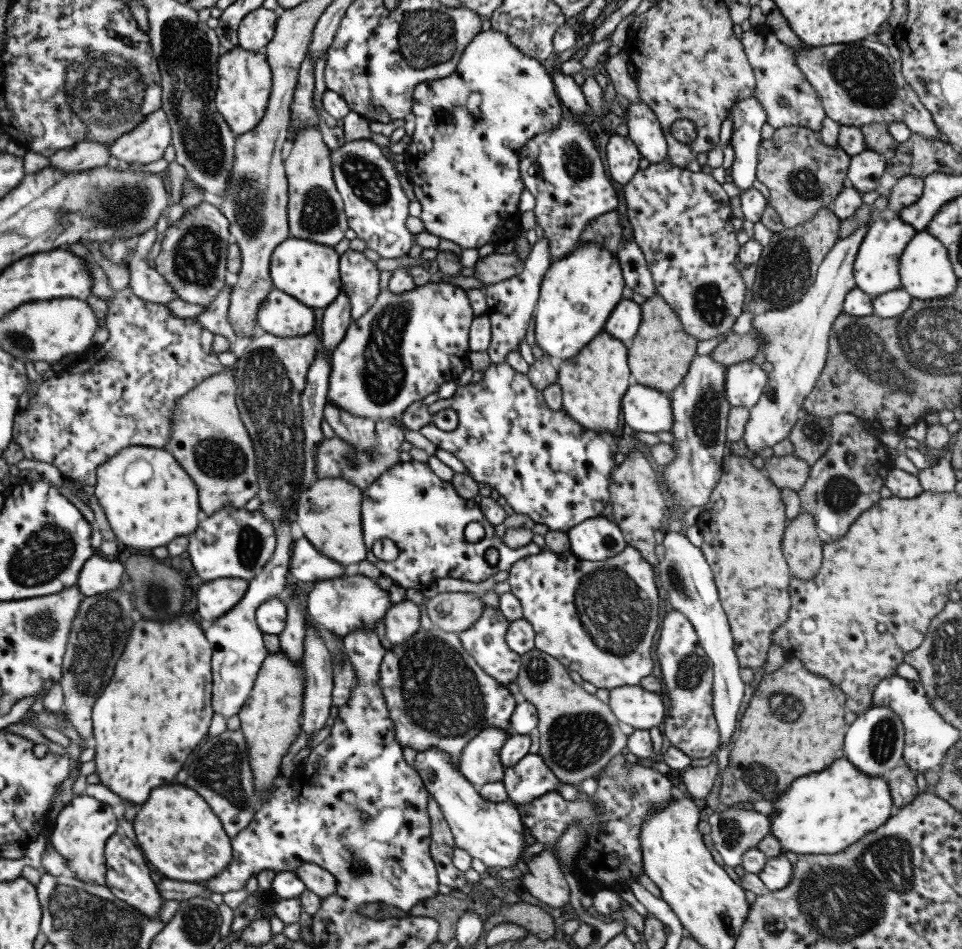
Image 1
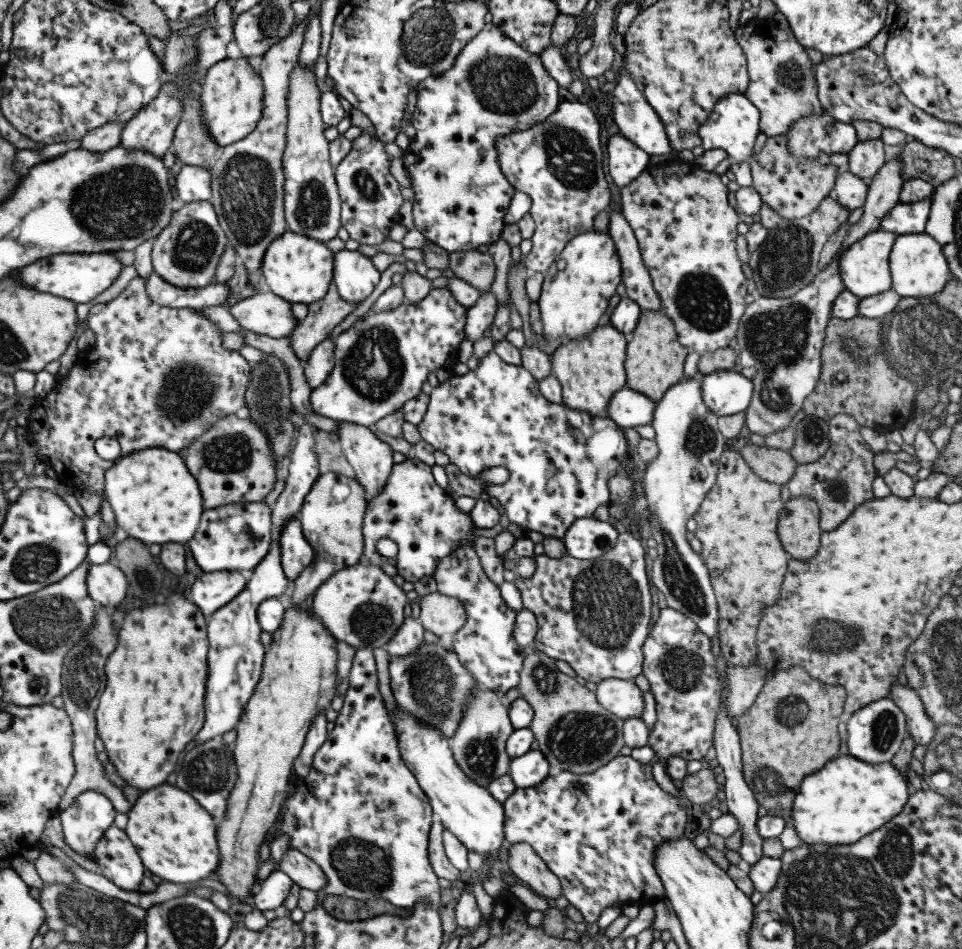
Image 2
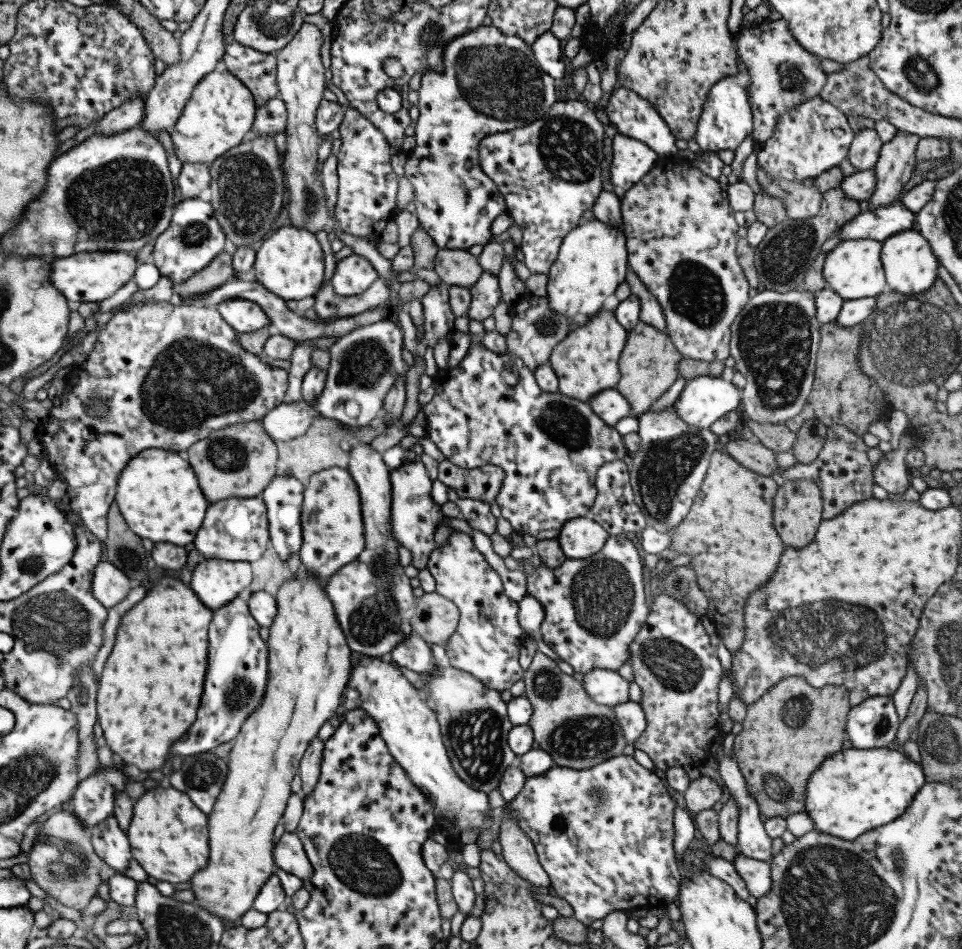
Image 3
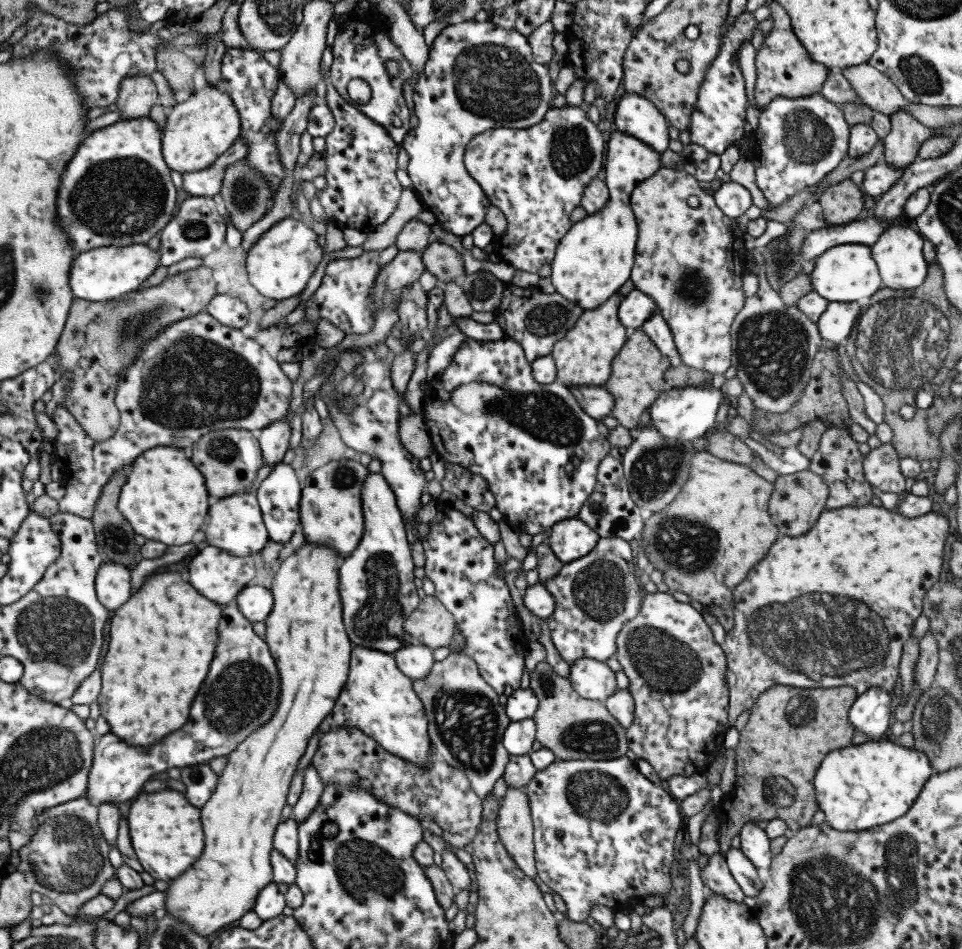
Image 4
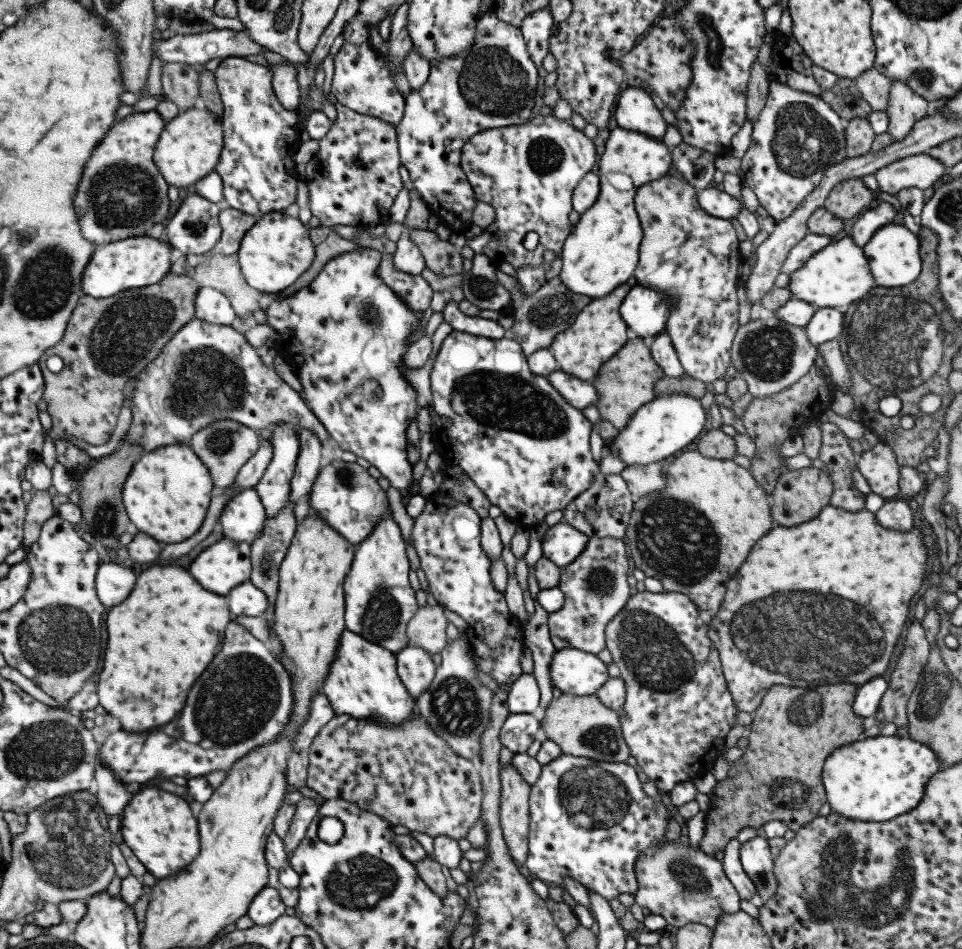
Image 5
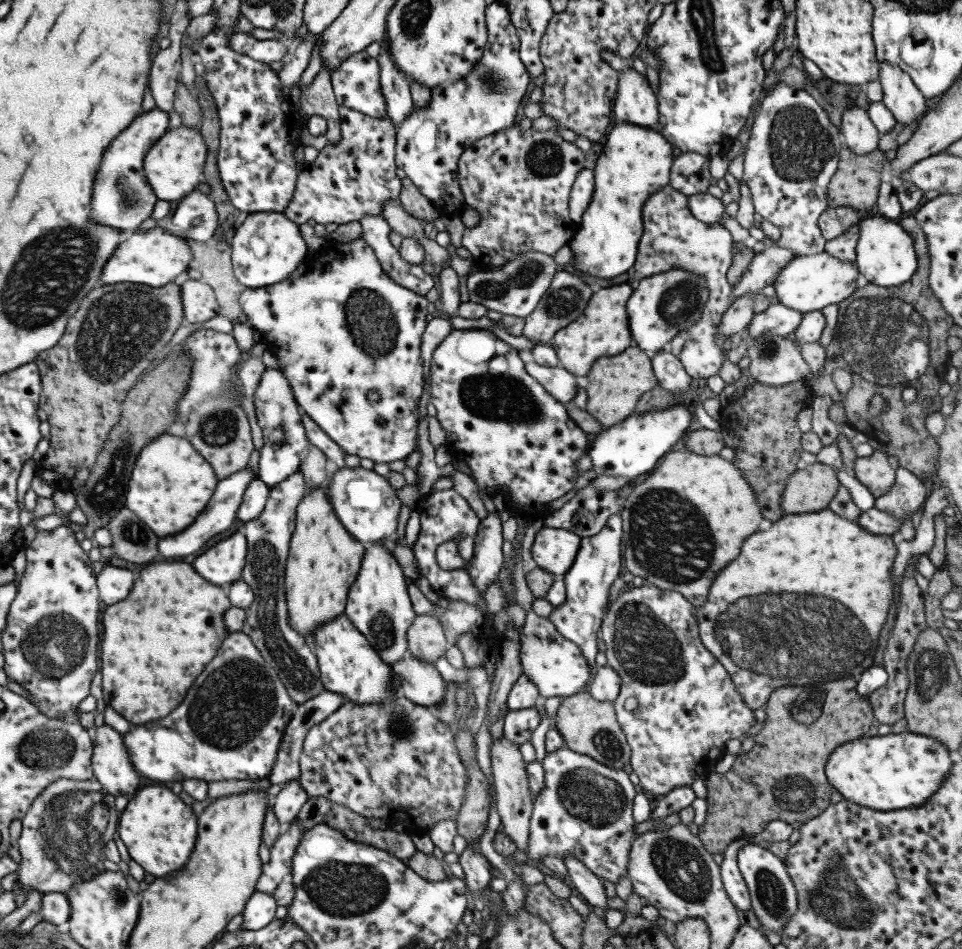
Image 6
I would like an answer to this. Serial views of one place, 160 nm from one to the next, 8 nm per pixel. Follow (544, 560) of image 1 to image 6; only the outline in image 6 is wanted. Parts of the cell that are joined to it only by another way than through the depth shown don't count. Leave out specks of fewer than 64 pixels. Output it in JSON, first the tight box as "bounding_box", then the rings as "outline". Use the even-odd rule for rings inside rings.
{"bounding_box":[547,513,622,675],"outline":[[[615,513],[607,517],[604,527],[597,534],[581,538],[575,558],[563,576],[566,599],[547,616],[553,628],[557,629],[557,634],[561,634],[561,638],[569,640],[581,651],[591,675],[595,675],[597,668],[594,661],[598,652],[596,638],[597,632],[600,631],[603,614],[609,608],[607,604],[609,586],[615,578],[620,576],[621,535],[622,518],[620,513]]]}

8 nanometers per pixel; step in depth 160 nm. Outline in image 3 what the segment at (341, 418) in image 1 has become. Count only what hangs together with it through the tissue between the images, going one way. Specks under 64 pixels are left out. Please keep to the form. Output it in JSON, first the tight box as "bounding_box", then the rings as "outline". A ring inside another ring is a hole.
{"bounding_box":[323,443,413,658],"outline":[[[369,443],[354,444],[349,450],[347,465],[360,498],[363,521],[364,550],[355,560],[336,570],[323,583],[327,598],[332,602],[333,614],[351,652],[359,656],[387,658],[389,652],[409,637],[411,628],[407,619],[413,611],[413,588],[403,569],[397,564],[397,547],[390,533],[389,468],[381,461]]]}

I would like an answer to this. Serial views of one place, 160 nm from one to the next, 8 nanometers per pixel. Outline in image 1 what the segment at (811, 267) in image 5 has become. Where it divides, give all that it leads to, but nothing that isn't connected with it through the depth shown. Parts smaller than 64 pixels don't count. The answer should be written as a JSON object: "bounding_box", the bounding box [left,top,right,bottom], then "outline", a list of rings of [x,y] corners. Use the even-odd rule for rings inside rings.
{"bounding_box":[853,216,917,297],"outline":[[[896,216],[891,219],[879,218],[875,222],[871,222],[861,239],[853,262],[855,286],[872,297],[899,288],[897,266],[899,266],[900,254],[916,232],[917,230],[908,222]]]}

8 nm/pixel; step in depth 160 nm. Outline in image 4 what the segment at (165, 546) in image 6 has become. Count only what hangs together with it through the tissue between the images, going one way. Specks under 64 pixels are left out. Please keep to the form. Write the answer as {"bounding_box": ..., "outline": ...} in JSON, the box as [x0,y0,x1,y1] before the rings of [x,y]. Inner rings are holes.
{"bounding_box":[255,418,289,466],"outline":[[[282,418],[255,433],[261,451],[262,464],[272,466],[281,461],[288,448],[289,429],[288,423],[285,423],[285,418]]]}

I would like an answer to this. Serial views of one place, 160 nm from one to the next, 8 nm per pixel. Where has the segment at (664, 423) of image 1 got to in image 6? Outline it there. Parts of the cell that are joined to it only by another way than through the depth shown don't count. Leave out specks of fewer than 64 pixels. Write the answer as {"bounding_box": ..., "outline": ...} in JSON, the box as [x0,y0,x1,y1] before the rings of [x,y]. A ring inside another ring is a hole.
{"bounding_box":[524,362,579,405],"outline":[[[524,362],[524,369],[557,401],[563,405],[572,401],[579,378],[564,368],[539,366],[536,362]]]}

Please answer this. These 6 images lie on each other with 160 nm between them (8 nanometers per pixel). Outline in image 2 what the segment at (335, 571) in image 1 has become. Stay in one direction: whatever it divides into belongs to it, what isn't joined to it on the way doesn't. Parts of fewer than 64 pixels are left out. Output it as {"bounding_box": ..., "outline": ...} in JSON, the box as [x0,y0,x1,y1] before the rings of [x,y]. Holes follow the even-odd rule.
{"bounding_box":[278,514,313,579],"outline":[[[298,514],[283,523],[278,538],[280,565],[288,579],[294,579],[312,563],[313,551],[299,526]]]}

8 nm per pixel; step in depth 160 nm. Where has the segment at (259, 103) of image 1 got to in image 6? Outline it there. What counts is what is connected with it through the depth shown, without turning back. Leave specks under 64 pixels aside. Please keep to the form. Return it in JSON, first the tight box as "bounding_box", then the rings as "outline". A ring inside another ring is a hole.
{"bounding_box":[143,127,207,203],"outline":[[[183,127],[165,131],[145,154],[143,162],[143,175],[153,195],[158,200],[168,203],[183,199],[195,189],[199,182],[203,182],[203,166],[207,160],[207,147],[198,129]]]}

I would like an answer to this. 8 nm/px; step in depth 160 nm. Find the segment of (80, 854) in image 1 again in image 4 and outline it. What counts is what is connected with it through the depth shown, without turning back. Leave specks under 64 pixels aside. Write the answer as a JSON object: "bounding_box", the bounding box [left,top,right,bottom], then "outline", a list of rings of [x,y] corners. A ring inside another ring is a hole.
{"bounding_box":[85,599,280,806],"outline":[[[235,599],[223,604],[220,610],[217,648],[205,682],[191,702],[185,724],[149,750],[143,750],[141,746],[127,746],[110,731],[96,737],[85,792],[85,798],[90,803],[95,806],[115,805],[131,800],[153,774],[169,768],[180,770],[184,766],[208,763],[212,758],[227,756],[248,734],[271,718],[278,705],[280,689],[279,676],[267,644],[252,632],[252,624],[237,611]]]}

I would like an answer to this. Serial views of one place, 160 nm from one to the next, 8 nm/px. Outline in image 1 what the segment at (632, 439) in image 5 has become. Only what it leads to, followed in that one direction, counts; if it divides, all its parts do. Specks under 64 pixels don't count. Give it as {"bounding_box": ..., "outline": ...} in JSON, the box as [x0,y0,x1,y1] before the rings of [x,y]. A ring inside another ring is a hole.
{"bounding_box":[722,360,767,409],"outline":[[[749,360],[726,367],[722,387],[729,407],[751,409],[767,382],[766,374]]]}

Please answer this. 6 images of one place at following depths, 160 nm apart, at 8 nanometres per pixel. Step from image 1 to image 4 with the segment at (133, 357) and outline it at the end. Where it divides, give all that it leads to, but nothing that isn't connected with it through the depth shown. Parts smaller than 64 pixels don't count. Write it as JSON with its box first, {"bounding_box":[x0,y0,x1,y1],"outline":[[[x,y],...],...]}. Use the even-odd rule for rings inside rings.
{"bounding_box":[49,310,291,519],"outline":[[[205,310],[182,318],[169,326],[166,326],[161,332],[154,335],[146,342],[145,346],[142,346],[140,353],[137,355],[135,362],[131,366],[126,366],[125,370],[120,372],[118,381],[116,384],[116,391],[114,396],[114,404],[119,413],[119,424],[116,431],[107,440],[101,442],[95,442],[91,440],[82,428],[77,424],[74,416],[71,416],[69,411],[65,411],[63,407],[56,406],[51,414],[51,420],[58,430],[57,436],[54,440],[54,452],[49,454],[50,460],[55,466],[59,466],[59,472],[62,474],[62,479],[59,481],[65,490],[65,494],[61,499],[57,501],[59,513],[71,513],[81,518],[90,519],[96,500],[101,492],[102,486],[109,480],[109,477],[121,466],[125,464],[131,464],[144,450],[149,450],[154,446],[168,446],[177,449],[189,448],[193,442],[197,440],[202,434],[212,430],[221,429],[243,429],[256,433],[259,429],[264,429],[276,420],[281,420],[285,417],[287,410],[289,409],[289,401],[291,400],[291,381],[285,377],[285,374],[279,368],[279,363],[273,358],[269,357],[269,354],[253,339],[248,339],[240,329],[232,329],[222,324],[219,324],[209,313]]]}

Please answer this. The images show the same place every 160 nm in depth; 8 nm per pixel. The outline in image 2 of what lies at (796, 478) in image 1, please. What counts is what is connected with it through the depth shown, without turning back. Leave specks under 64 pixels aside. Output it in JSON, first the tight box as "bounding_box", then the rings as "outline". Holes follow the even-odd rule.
{"bounding_box":[734,442,797,486],"outline":[[[737,442],[734,449],[742,456],[745,464],[761,479],[781,486],[793,474],[797,462],[788,451]]]}

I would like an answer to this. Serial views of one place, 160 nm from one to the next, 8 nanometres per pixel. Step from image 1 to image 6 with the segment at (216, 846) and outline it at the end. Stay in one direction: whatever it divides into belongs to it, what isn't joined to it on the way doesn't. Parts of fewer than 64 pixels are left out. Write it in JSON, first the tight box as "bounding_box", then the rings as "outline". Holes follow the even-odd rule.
{"bounding_box":[116,786,195,877],"outline":[[[161,786],[139,787],[139,792],[127,802],[116,824],[117,836],[123,840],[129,858],[154,877],[171,874],[181,868],[195,842],[195,814],[175,794]]]}

